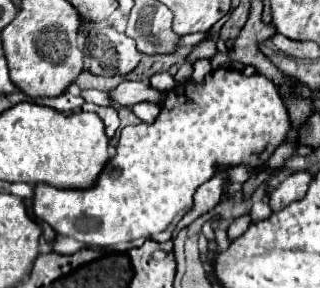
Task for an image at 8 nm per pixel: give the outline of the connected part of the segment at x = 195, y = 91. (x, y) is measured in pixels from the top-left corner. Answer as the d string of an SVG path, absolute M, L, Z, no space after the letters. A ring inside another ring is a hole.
M219 67L203 81L183 81L165 91L159 103L159 115L153 123L139 121L121 129L121 137L115 147L115 157L105 165L105 171L97 177L89 189L57 189L47 183L35 185L33 213L37 219L49 223L57 235L67 235L81 241L87 247L111 247L117 251L131 249L131 243L141 243L155 233L161 233L171 225L179 213L193 209L195 189L211 179L219 167L249 165L253 171L265 169L275 149L287 143L287 135L293 129L287 117L285 99L279 95L279 85L267 81L261 73L251 77L233 67Z

